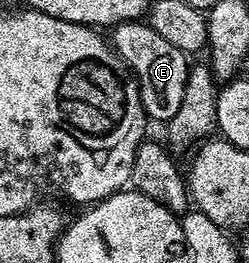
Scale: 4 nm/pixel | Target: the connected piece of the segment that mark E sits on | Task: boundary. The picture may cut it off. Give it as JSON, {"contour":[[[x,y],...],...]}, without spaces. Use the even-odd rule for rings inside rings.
{"contour":[[[143,20],[124,21],[111,30],[110,44],[128,66],[140,88],[140,99],[145,114],[153,122],[166,123],[174,119],[178,107],[182,104],[182,94],[186,91],[186,75],[190,68],[189,54],[178,51],[158,31],[154,31]]]}

